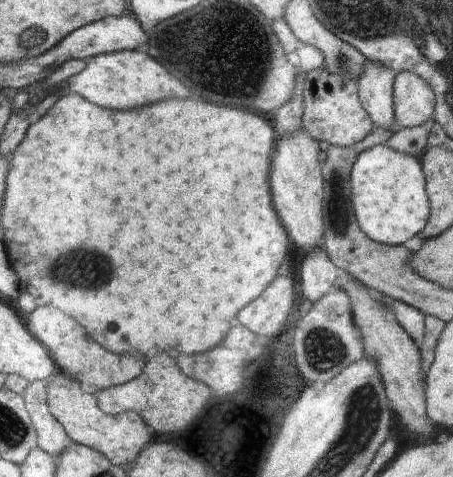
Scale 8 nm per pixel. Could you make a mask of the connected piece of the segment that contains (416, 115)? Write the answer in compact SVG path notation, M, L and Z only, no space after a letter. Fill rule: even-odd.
M412 72L395 74L393 82L395 122L401 127L416 127L432 119L436 107L434 91Z

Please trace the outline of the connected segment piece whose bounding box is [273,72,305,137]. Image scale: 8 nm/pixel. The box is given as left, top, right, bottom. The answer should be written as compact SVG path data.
M304 72L301 73L302 76L298 76L298 84L294 86L292 98L286 104L282 104L282 107L278 108L278 112L273 114L278 136L292 136L296 130L303 128L302 114L304 112L304 104L302 102L305 75Z

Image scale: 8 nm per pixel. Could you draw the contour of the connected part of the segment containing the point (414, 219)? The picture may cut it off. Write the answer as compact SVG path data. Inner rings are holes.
M386 144L361 152L350 170L350 198L362 232L387 245L402 245L419 235L430 216L425 186L424 172L416 156L396 152Z

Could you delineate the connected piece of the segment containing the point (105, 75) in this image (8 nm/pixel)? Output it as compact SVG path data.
M116 51L93 56L87 60L82 72L71 76L67 81L69 92L86 96L86 100L94 100L94 104L98 106L120 110L168 100L174 96L190 96L190 90L178 78L174 78L165 65L146 52L138 51Z

